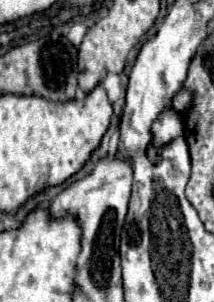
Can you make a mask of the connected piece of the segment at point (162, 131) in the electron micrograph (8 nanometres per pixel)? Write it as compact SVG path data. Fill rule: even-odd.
M172 107L160 113L160 117L156 117L156 121L152 123L152 141L148 145L148 157L152 165L160 163L160 151L182 133L184 133L184 127L182 127L180 115Z

